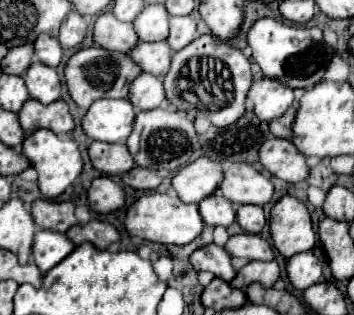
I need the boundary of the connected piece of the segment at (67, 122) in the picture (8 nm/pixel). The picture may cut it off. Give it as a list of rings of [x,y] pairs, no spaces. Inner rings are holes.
[[[30,98],[28,104],[24,104],[24,108],[18,112],[18,116],[20,116],[20,124],[26,136],[36,132],[38,128],[48,128],[60,136],[70,134],[74,130],[74,118],[64,100],[42,104]]]

